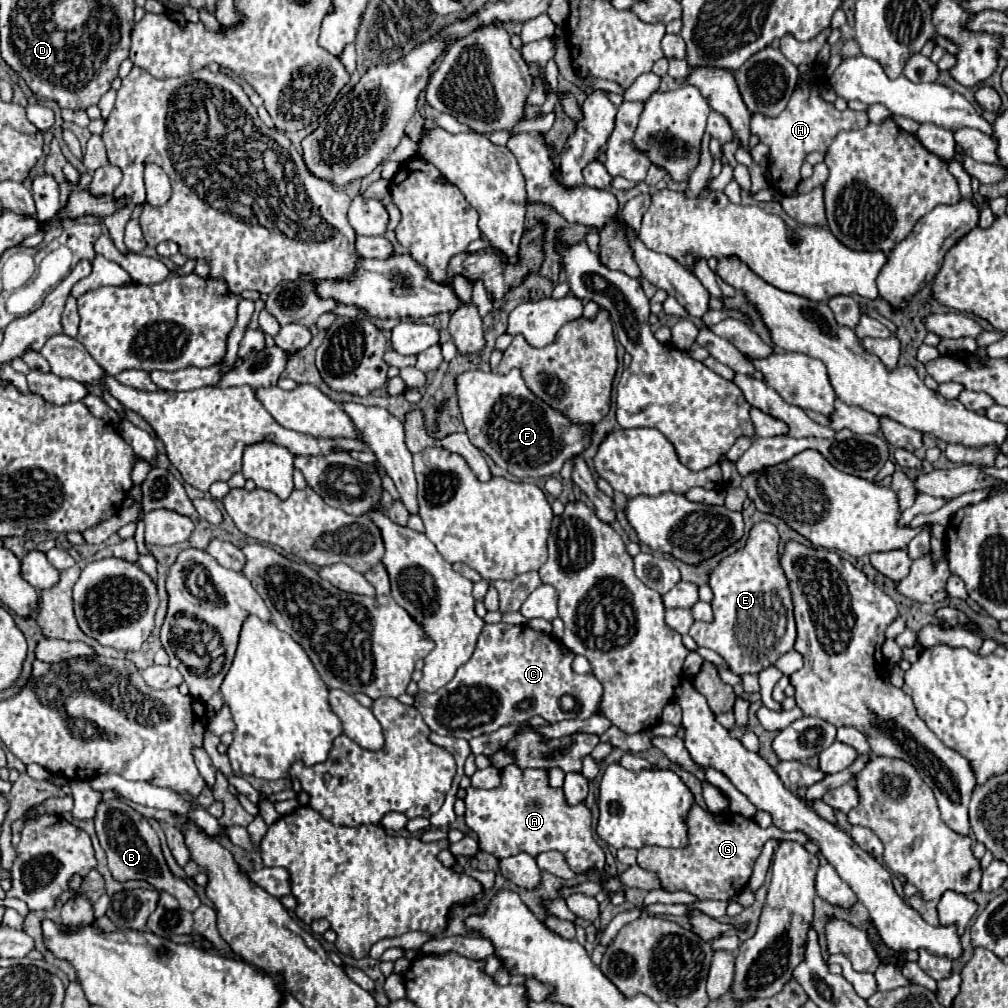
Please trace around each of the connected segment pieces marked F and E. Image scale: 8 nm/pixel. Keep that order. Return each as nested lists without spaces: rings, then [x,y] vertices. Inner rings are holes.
[[[480,369],[464,371],[456,375],[456,395],[470,441],[498,467],[518,479],[550,477],[562,469],[564,461],[582,453],[590,443],[592,427],[578,427],[548,407],[526,387],[518,369],[512,369],[506,375],[492,371],[484,373]]]
[[[756,523],[750,529],[744,547],[724,557],[718,567],[708,573],[708,585],[714,593],[714,599],[710,601],[714,621],[694,621],[688,631],[700,647],[716,651],[736,675],[758,675],[792,651],[798,637],[792,591],[780,565],[778,543],[780,533],[772,523]]]

